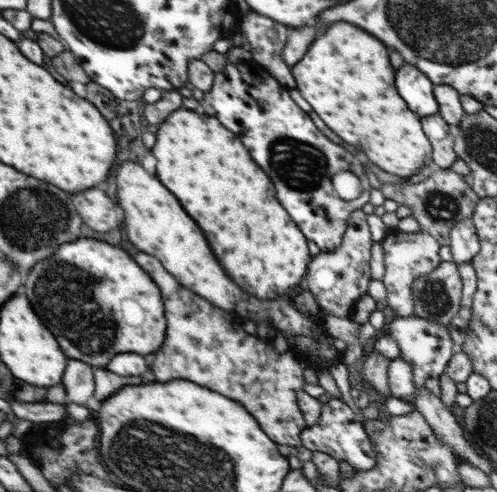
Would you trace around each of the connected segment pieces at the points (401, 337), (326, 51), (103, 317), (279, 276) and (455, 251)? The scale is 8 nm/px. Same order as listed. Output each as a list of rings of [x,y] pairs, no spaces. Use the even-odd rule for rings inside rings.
[[[396,317],[388,327],[388,336],[392,337],[400,349],[404,362],[413,366],[413,382],[415,391],[424,389],[426,378],[439,378],[442,375],[456,352],[454,341],[449,333],[449,326],[445,327],[434,322],[428,322],[424,318]]]
[[[334,22],[306,52],[304,60],[291,67],[296,88],[312,104],[314,112],[326,122],[326,126],[338,134],[344,142],[362,150],[370,162],[378,164],[383,171],[408,180],[433,163],[433,148],[429,138],[422,132],[420,117],[416,116],[400,98],[394,86],[394,68],[388,60],[386,46],[374,36],[366,34],[358,26],[346,22]]]
[[[82,238],[62,244],[56,254],[34,266],[26,278],[24,294],[28,298],[32,294],[34,310],[58,334],[62,350],[92,366],[106,366],[112,356],[124,352],[142,356],[156,352],[166,336],[165,307],[158,285],[132,256],[100,240]],[[74,282],[80,282],[80,296]]]
[[[182,108],[172,112],[160,124],[156,132],[156,144],[151,150],[158,160],[156,174],[162,178],[162,182],[166,182],[166,186],[170,186],[170,190],[174,190],[174,194],[178,194],[178,198],[182,198],[182,202],[186,202],[186,210],[190,210],[198,226],[206,230],[206,238],[210,238],[210,246],[214,254],[218,254],[222,266],[230,270],[230,278],[258,298],[276,299],[286,296],[289,288],[303,285],[312,257],[307,239],[274,198],[274,184],[232,132],[224,128],[217,118],[198,114],[197,111]]]
[[[473,218],[460,221],[452,228],[450,243],[449,248],[456,265],[470,263],[479,254],[480,240],[476,235]]]

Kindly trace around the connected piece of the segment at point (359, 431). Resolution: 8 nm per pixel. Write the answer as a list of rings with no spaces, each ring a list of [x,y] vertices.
[[[332,397],[328,402],[321,404],[320,418],[312,425],[307,426],[300,433],[302,447],[314,452],[322,452],[332,458],[348,462],[355,470],[370,470],[377,465],[377,459],[370,435],[365,426],[356,418],[356,415],[342,399]]]

